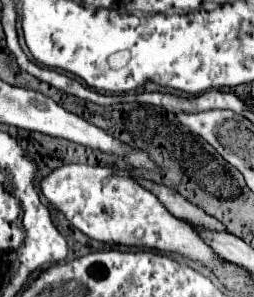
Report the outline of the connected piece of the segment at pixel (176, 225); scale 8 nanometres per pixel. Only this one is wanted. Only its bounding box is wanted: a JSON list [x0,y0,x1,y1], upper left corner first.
[40,165,220,263]

